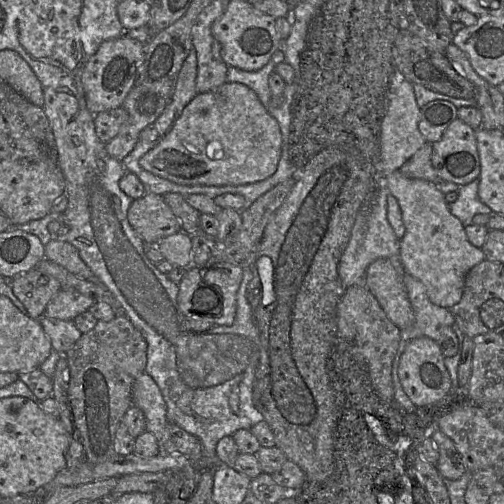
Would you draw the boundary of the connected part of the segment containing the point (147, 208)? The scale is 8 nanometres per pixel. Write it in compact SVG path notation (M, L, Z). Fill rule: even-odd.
M145 193L134 199L128 209L128 221L148 245L179 232L181 225L163 196Z

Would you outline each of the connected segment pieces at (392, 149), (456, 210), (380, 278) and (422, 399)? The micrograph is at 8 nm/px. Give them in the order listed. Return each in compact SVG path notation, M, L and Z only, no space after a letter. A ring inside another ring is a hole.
M397 70L394 73L394 75L391 77L391 85L387 94L387 111L386 114L382 120L381 123L381 128L380 128L380 147L381 147L381 174L376 174L376 175L388 175L389 173L399 170L400 167L408 160L411 158L411 156L417 152L426 142L425 138L421 134L418 128L419 120L420 120L420 107L417 104L415 94L414 94L414 89L413 89L413 84L409 81L407 81Z
M479 178L475 179L469 184L460 186L457 191L458 197L456 201L449 204L449 210L451 214L453 214L456 218L458 218L465 227L473 224L473 217L475 215L477 214L490 215L492 213L492 210L487 205L485 205L483 202L480 201L478 195L478 187L479 187Z
M400 257L378 258L366 270L366 286L375 296L388 318L400 329L415 321L403 283L406 273Z
M430 337L415 338L406 345L399 362L399 378L406 394L417 407L435 404L449 393L451 378L444 359L438 343Z

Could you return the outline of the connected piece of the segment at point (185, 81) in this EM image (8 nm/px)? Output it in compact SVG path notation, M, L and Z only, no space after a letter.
M191 49L178 74L176 87L171 98L175 108L175 119L182 113L185 106L194 98L196 92L197 54Z

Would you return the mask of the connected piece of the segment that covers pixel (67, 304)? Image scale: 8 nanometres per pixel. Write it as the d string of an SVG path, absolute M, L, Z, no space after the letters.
M61 289L47 304L44 316L73 321L76 316L87 311L95 300L74 289Z

